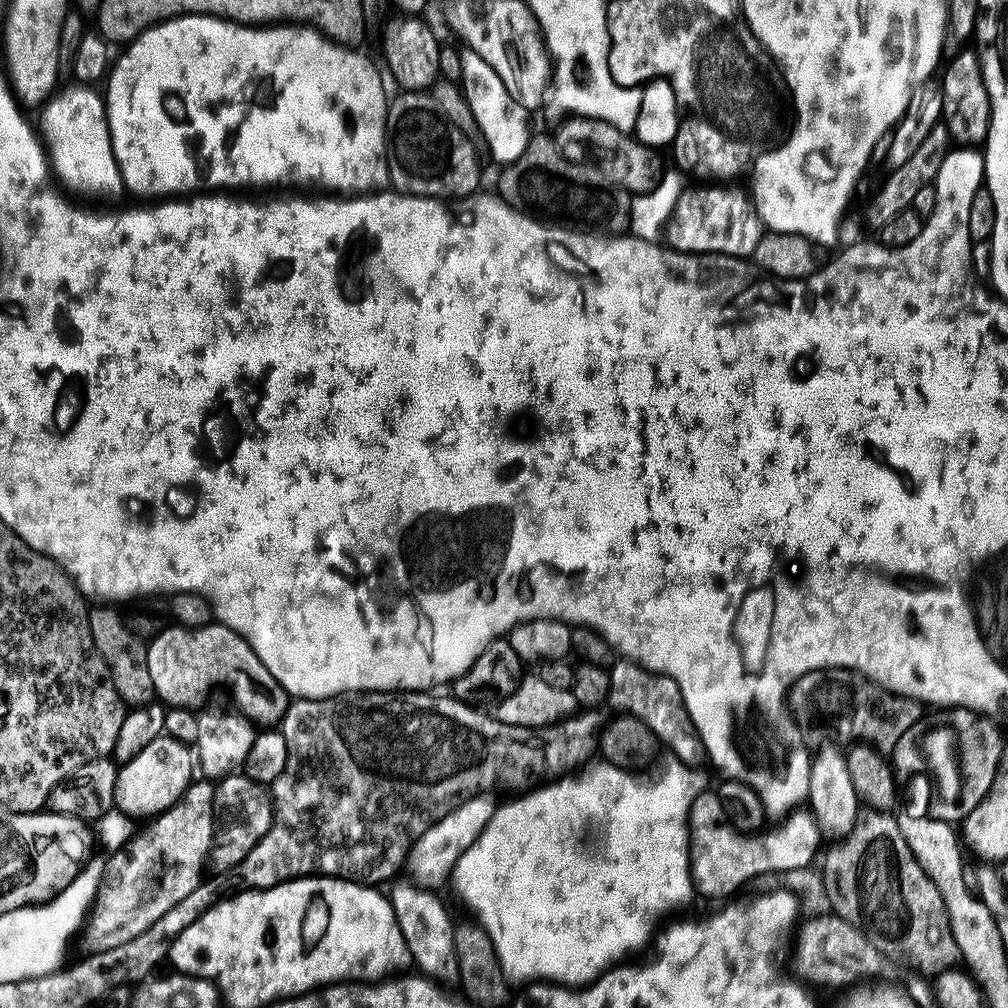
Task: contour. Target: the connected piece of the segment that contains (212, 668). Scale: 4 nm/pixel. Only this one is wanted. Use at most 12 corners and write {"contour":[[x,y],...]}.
{"contour":[[222,623],[161,627],[150,682],[173,708],[228,688],[256,726],[290,697]]}

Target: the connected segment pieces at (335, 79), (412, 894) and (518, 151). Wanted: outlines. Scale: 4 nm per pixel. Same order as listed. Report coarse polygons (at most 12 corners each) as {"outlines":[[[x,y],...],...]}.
{"outlines":[[[314,28],[144,29],[127,191],[388,179],[381,69]],[[396,884],[392,909],[413,965],[460,975],[454,920],[435,891]],[[476,52],[458,81],[488,152],[507,166],[526,150],[529,109]]]}

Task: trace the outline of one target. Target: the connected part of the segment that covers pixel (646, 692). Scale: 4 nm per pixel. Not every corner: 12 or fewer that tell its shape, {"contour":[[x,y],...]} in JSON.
{"contour":[[611,665],[607,703],[637,716],[681,764],[704,747],[678,682]]}

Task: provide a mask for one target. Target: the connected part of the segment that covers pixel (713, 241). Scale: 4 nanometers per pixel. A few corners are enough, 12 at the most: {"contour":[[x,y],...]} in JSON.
{"contour":[[689,187],[666,225],[681,252],[751,257],[762,225],[747,195]]}

